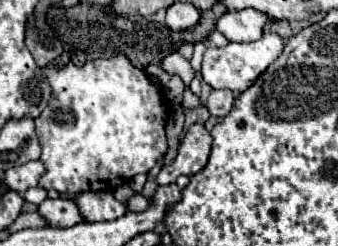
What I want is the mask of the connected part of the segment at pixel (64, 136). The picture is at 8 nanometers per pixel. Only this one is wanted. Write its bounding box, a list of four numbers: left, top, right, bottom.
[35,58,167,192]

